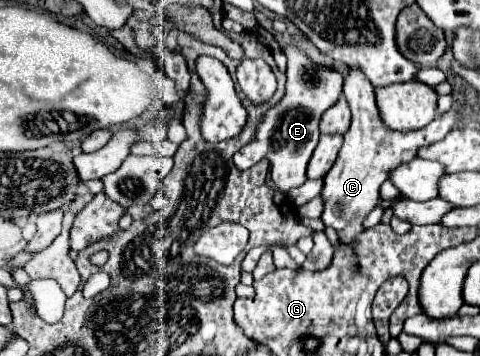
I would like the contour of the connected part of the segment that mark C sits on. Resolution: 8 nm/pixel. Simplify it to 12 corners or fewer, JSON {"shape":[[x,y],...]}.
{"shape":[[348,68],[352,124],[324,176],[322,222],[354,244],[386,168],[442,140],[456,114],[386,128],[374,88]]}

